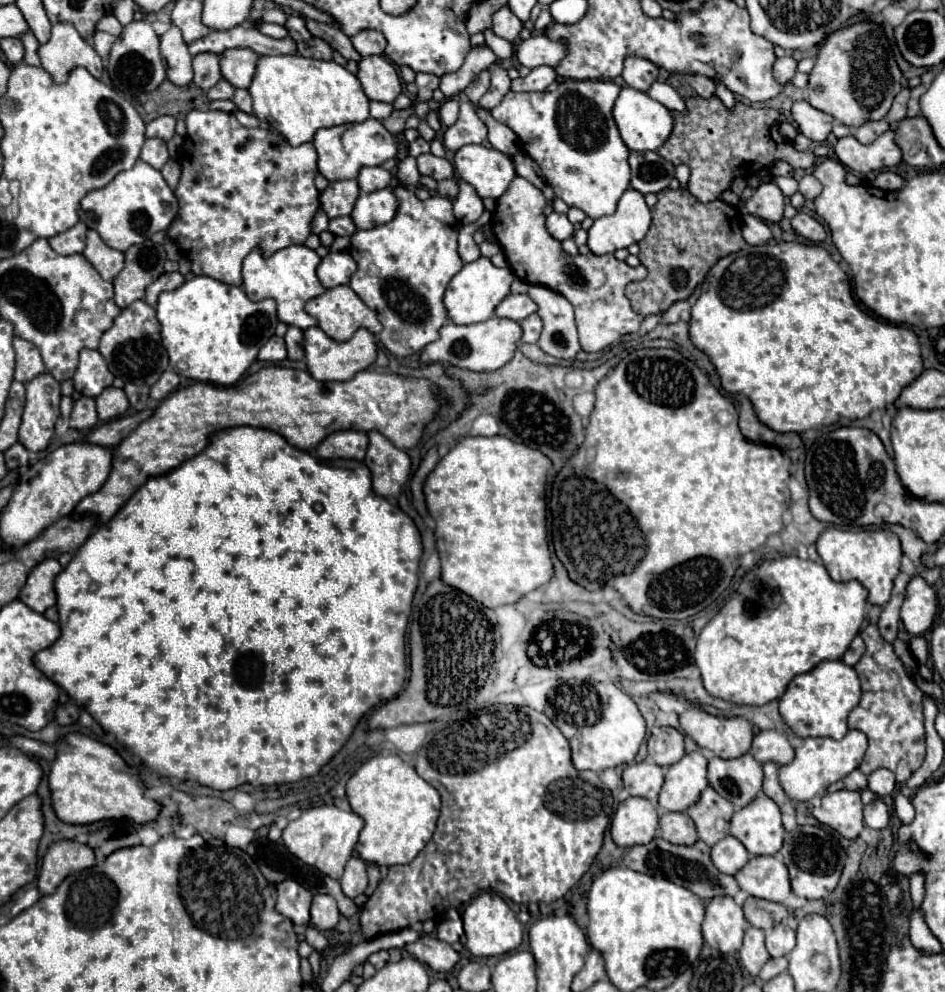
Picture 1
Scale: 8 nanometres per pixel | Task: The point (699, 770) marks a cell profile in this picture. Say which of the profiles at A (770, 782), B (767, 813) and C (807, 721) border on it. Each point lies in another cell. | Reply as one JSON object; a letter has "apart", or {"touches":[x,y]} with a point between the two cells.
{"A":"apart","B":"apart","C":"apart"}

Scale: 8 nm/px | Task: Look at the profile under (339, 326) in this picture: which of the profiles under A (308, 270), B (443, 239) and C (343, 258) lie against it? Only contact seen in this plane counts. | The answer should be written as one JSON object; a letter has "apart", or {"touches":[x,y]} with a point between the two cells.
{"A":{"touches":[308,312]},"B":{"touches":[367,306]},"C":{"touches":[336,286]}}

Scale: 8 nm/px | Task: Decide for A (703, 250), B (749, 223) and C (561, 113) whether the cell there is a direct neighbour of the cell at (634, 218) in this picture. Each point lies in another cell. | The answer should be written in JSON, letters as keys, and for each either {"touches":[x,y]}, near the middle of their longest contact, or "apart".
{"A":{"touches":[649,227]},"B":"apart","C":{"touches":[616,206]}}

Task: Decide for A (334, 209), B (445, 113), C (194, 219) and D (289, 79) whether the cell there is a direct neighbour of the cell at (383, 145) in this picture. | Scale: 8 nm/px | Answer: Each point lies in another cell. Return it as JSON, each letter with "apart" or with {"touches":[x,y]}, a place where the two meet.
{"A":{"touches":[342,179]},"B":"apart","C":{"touches":[316,156]},"D":{"touches":[338,124]}}

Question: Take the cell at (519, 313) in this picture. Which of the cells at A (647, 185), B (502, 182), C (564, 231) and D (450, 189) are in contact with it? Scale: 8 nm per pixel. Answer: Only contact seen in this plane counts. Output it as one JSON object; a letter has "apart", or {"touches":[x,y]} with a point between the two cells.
{"A":"apart","B":"apart","C":"apart","D":"apart"}

